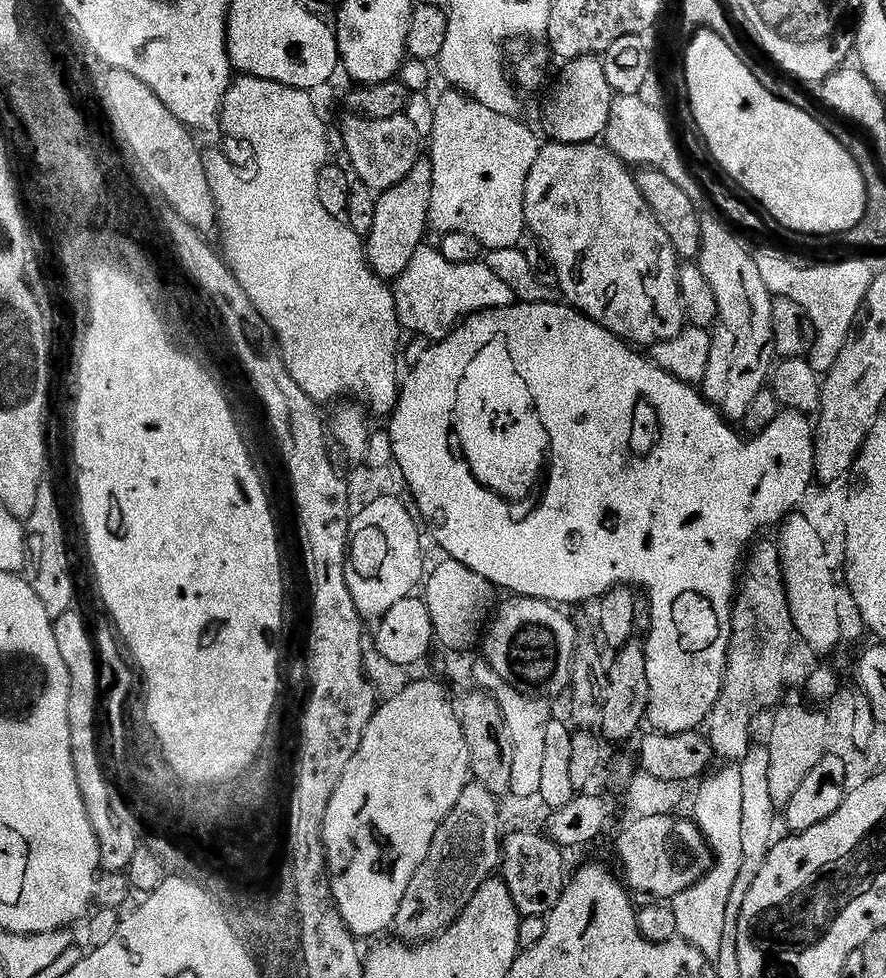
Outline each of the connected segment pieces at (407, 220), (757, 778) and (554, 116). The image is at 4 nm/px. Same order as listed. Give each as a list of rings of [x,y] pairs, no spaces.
[[[420,158],[408,175],[390,189],[376,196],[374,224],[366,234],[364,254],[369,268],[385,282],[395,281],[396,277],[410,266],[417,248],[425,243],[424,231],[429,231],[428,211],[434,186],[432,161]]]
[[[753,743],[747,750],[747,754],[741,757],[738,764],[742,783],[742,865],[738,870],[737,881],[734,882],[733,891],[730,893],[726,904],[726,916],[732,916],[732,920],[738,920],[741,914],[742,903],[746,900],[746,893],[750,885],[758,876],[758,871],[765,864],[769,850],[772,847],[776,834],[774,834],[774,818],[777,819],[777,811],[769,793],[768,767],[769,755],[766,744]]]
[[[583,56],[567,61],[564,73],[552,88],[544,104],[544,132],[549,141],[557,144],[590,144],[599,141],[610,118],[610,106],[614,93],[610,82],[606,82],[603,59]]]

